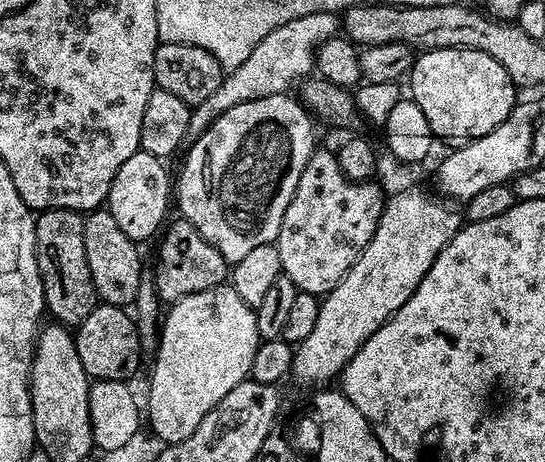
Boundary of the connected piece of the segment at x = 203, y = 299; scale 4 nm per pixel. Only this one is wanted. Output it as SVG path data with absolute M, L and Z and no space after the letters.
M220 285L205 289L201 293L189 293L166 308L161 319L161 330L157 335L157 346L154 348L155 368L151 371L151 389L145 399L145 419L151 422L151 431L160 439L160 444L180 443L205 421L205 417L233 389L233 385L248 378L253 365L253 353L260 345L255 320L255 308L245 305L237 297L235 288Z

